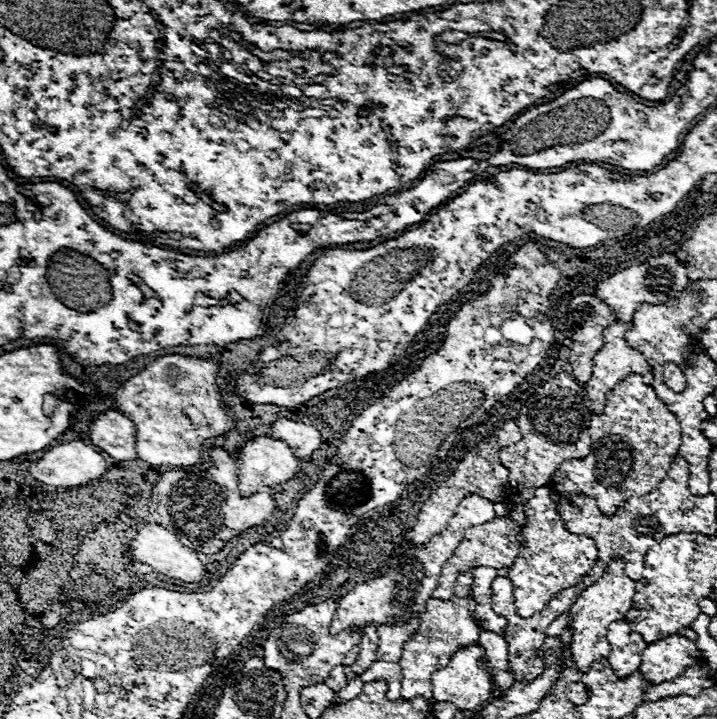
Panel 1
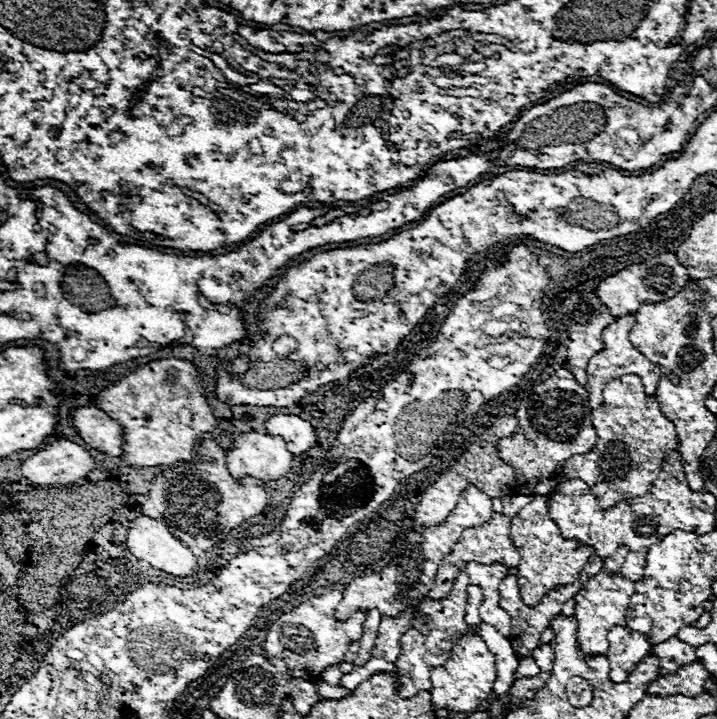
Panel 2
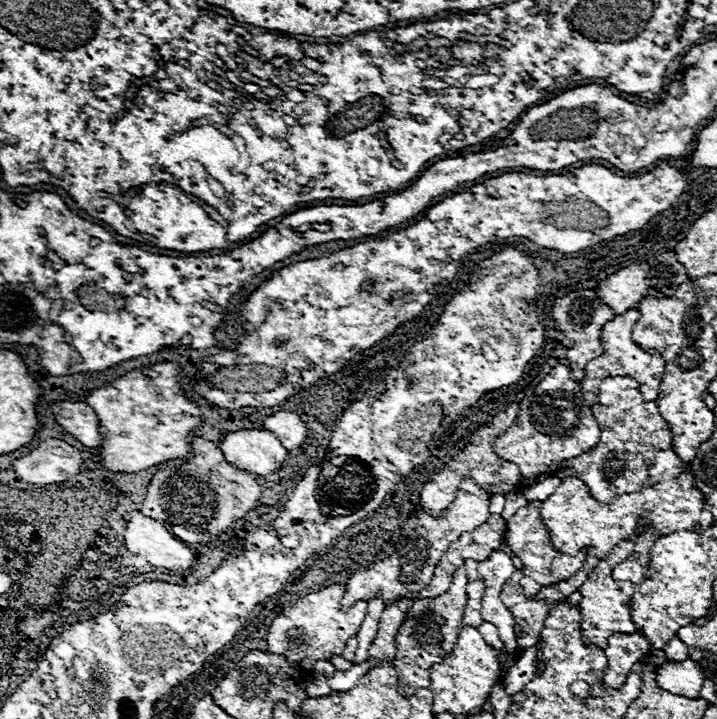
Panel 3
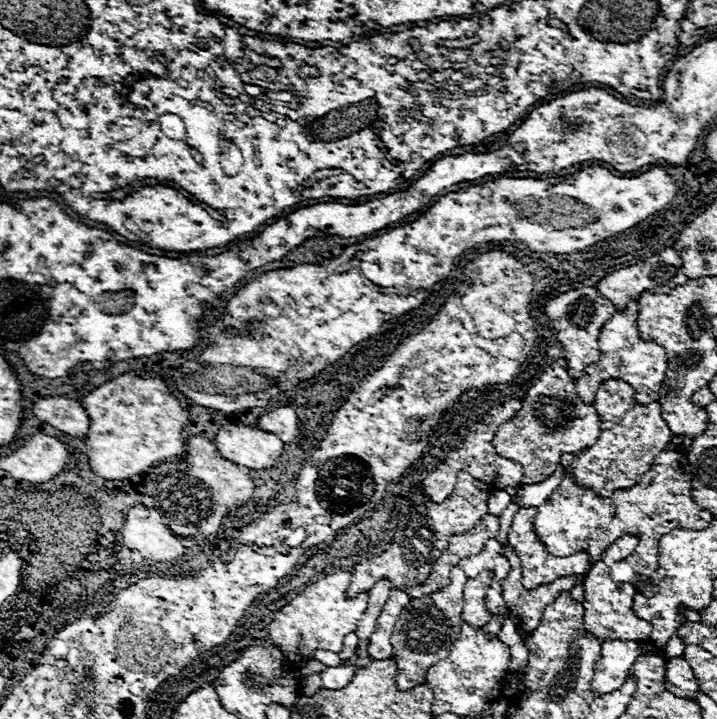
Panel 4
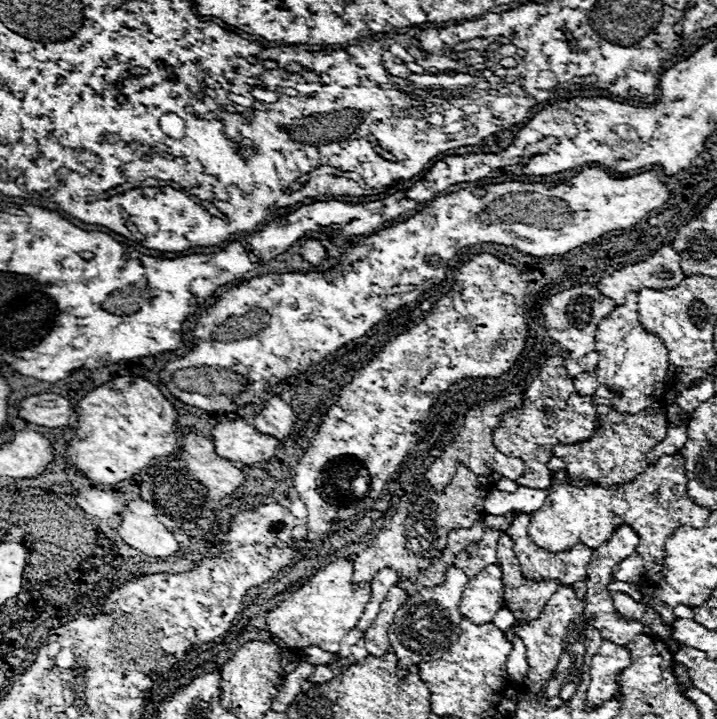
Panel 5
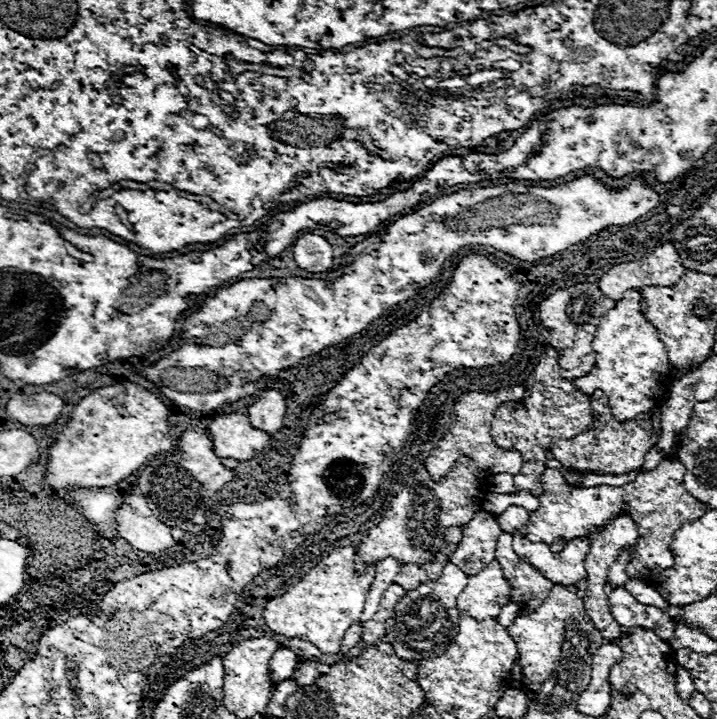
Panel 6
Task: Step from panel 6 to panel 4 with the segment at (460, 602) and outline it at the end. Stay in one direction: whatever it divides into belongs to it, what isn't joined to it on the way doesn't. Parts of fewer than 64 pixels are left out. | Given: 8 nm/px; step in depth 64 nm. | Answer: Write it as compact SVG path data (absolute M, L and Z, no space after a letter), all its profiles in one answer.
M492 570L480 572L476 578L468 580L464 586L464 606L462 618L470 622L470 626L484 626L490 622L492 614L486 608L486 590L492 584Z

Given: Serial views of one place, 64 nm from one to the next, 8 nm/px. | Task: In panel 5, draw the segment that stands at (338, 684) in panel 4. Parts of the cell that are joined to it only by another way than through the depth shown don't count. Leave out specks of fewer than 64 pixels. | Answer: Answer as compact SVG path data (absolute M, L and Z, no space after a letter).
M314 666L314 672L308 676L308 682L328 682L336 676L336 670L328 666Z

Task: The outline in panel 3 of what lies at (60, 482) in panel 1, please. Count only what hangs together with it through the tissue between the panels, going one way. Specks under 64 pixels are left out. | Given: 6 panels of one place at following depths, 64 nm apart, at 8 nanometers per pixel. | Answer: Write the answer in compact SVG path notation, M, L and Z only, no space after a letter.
M56 438L40 440L36 448L12 462L12 470L16 472L16 476L32 484L64 482L78 474L80 468L80 452L64 440Z

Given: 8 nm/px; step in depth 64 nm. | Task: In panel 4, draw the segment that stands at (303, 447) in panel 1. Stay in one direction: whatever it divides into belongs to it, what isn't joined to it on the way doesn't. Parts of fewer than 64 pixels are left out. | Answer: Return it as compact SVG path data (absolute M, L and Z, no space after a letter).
M276 406L258 418L258 428L276 434L284 444L290 444L298 436L298 416L290 406Z

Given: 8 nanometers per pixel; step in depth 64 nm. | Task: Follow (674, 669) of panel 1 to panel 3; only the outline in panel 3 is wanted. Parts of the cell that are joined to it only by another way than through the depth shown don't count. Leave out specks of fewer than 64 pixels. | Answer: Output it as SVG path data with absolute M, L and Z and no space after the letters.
M672 638L672 642L668 642L668 646L664 646L664 654L666 654L666 660L684 662L684 660L688 660L688 646L684 646L684 642L680 642L680 638Z

